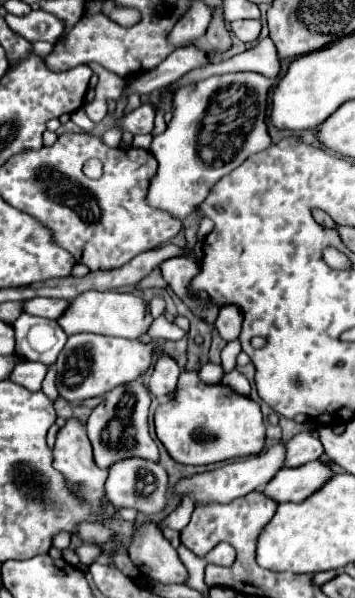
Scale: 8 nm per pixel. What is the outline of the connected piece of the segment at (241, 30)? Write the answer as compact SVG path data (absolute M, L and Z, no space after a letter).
M245 19L245 21L233 21L231 23L231 31L245 43L251 43L259 37L261 31L261 23L257 19Z

